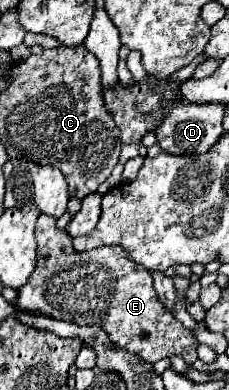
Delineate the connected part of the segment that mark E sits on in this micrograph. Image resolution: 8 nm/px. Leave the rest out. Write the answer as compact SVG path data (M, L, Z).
M40 215L38 217L38 223L36 223L36 239L38 239L38 265L34 269L34 273L30 275L30 281L18 289L18 299L16 299L16 307L20 311L30 311L30 313L36 313L36 315L46 315L46 317L52 317L52 319L58 319L58 321L72 321L72 323L78 323L78 325L96 325L100 323L102 329L110 335L110 339L114 339L114 343L118 343L118 347L126 349L126 351L132 351L132 353L138 353L144 361L154 364L158 360L168 357L169 355L180 355L188 365L192 365L198 357L196 357L196 349L198 349L198 339L192 335L190 329L186 329L170 311L166 311L166 307L162 307L162 303L158 303L158 295L154 295L154 285L152 285L152 279L150 279L150 271L148 269L142 269L138 267L128 255L126 251L122 251L122 247L96 247L94 251L84 251L84 253L76 253L74 247L72 247L72 239L66 231L58 231L56 227L56 219L50 217L50 215Z

